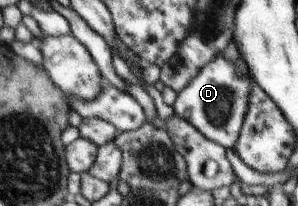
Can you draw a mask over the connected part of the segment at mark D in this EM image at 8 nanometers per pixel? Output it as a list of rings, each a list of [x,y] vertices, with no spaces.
[[[217,54],[187,82],[173,102],[173,113],[191,124],[204,138],[223,149],[233,149],[247,111],[247,98],[253,80],[240,59],[234,63]]]

